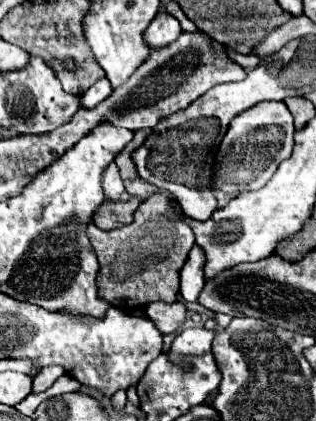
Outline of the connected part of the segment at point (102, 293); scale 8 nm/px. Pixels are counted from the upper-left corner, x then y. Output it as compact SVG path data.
M153 193L139 205L129 225L123 225L115 231L101 231L93 223L87 225L87 237L99 259L99 299L123 311L147 307L153 301L177 301L179 271L185 265L191 247L195 245L191 227L185 225L179 215L181 209L171 207L163 193Z

